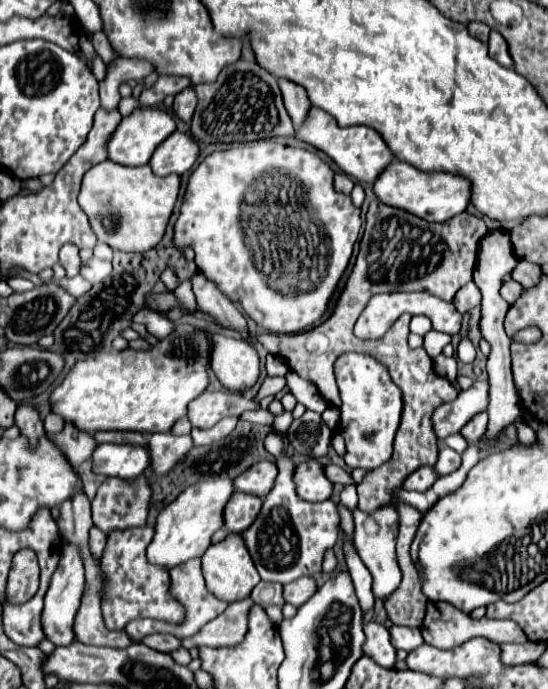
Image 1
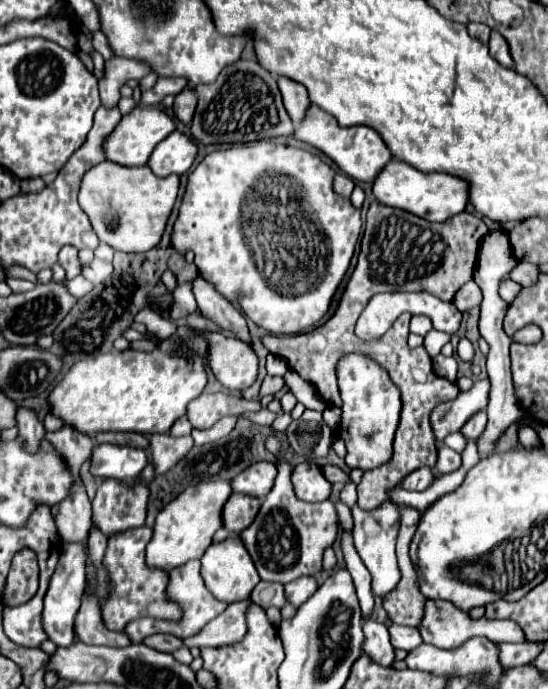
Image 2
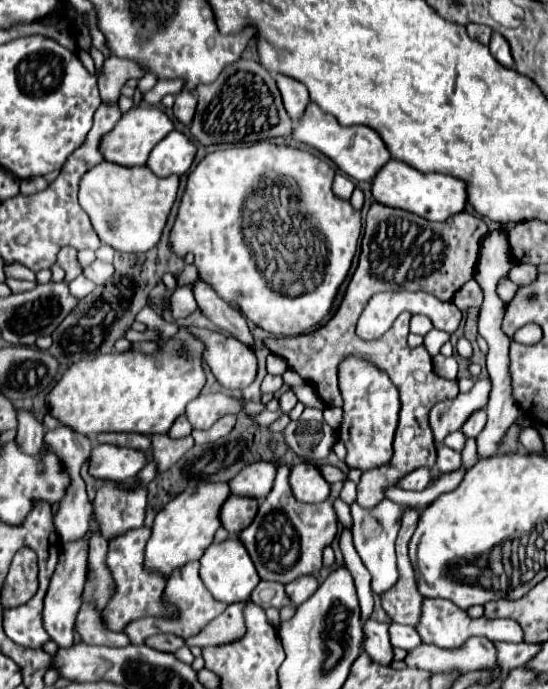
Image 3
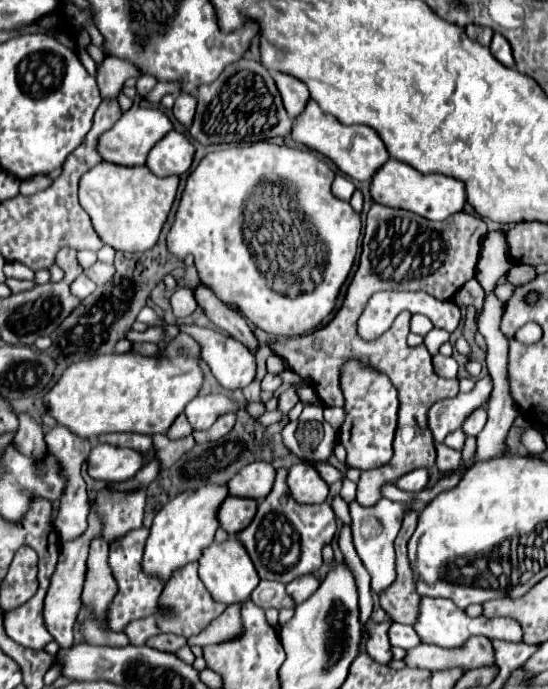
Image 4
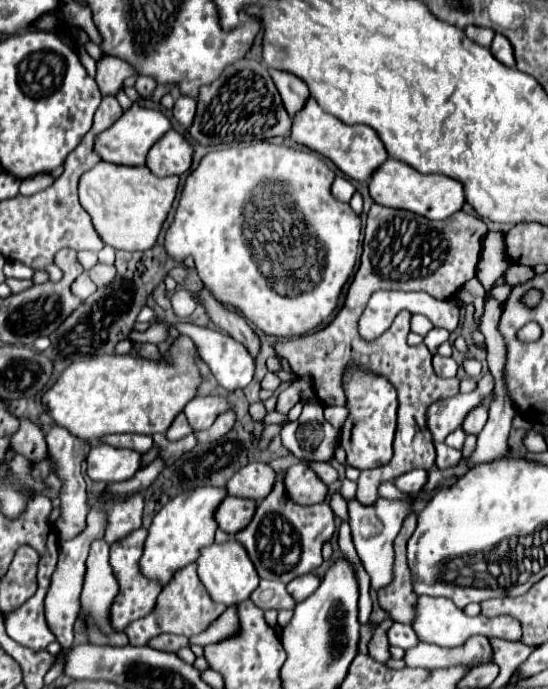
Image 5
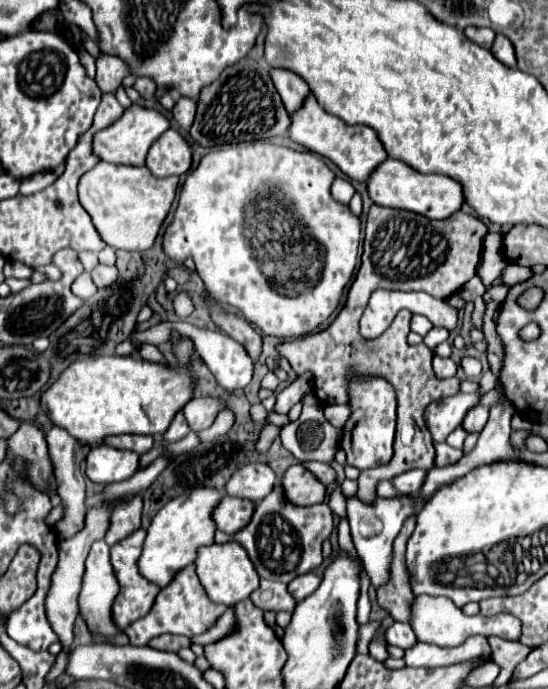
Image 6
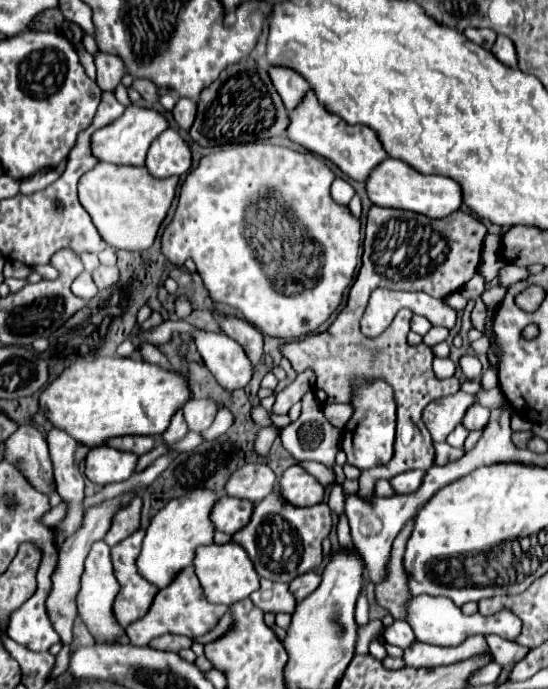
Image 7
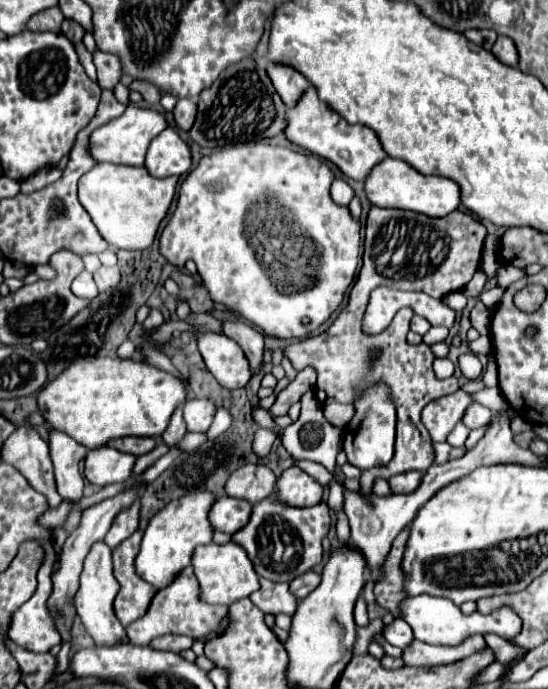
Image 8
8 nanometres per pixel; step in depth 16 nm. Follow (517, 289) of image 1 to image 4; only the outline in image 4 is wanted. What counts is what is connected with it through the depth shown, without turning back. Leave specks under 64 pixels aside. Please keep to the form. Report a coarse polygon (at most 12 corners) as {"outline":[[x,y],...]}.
{"outline":[[502,278],[496,296],[500,300],[512,298],[512,292],[516,290],[516,284],[508,282],[506,278]]}

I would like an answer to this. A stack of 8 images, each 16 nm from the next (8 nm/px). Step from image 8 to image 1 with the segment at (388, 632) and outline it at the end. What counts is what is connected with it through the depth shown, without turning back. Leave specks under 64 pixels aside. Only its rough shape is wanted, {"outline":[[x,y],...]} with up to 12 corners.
{"outline":[[392,626],[390,636],[396,648],[406,652],[424,644],[420,628]]}

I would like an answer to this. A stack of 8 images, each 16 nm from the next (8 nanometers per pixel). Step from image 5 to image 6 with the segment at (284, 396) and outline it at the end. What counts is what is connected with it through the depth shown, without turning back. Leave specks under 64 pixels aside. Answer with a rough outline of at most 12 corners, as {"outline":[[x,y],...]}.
{"outline":[[310,374],[298,376],[278,394],[274,410],[288,414],[312,388]]}

